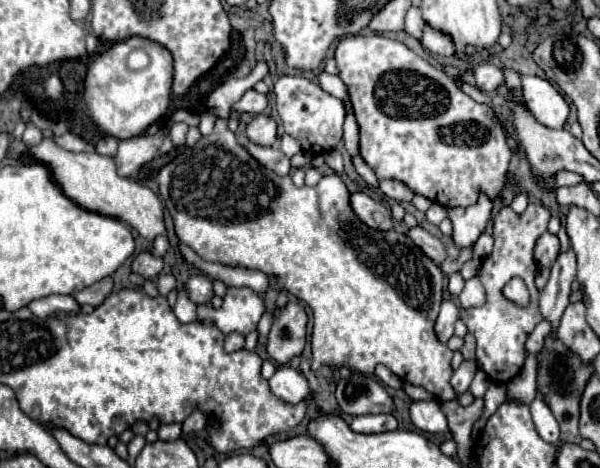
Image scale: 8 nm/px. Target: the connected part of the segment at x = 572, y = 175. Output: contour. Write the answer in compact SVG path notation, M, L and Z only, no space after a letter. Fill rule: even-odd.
M570 170L558 172L558 176L556 176L554 180L556 180L556 186L558 186L558 188L560 188L560 186L576 186L576 184L584 182L582 176L578 176L576 172L570 172Z

